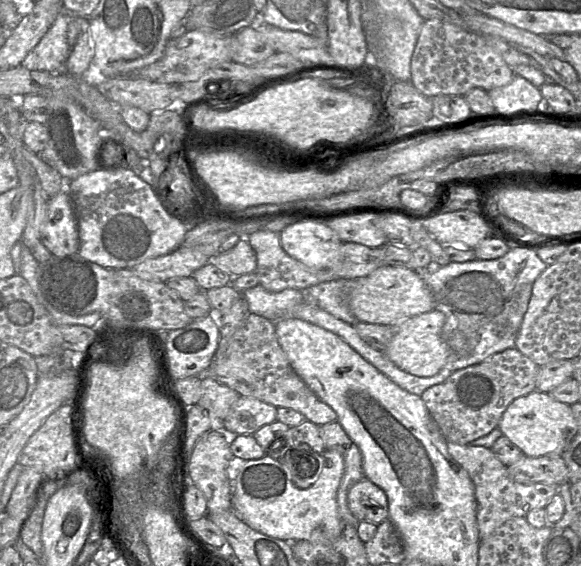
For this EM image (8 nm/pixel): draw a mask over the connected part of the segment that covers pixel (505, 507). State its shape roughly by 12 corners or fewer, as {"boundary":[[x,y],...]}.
{"boundary":[[447,442],[474,483],[480,541],[545,508],[554,484],[515,482],[489,448]]}

